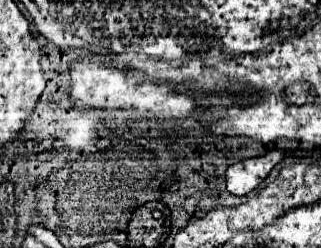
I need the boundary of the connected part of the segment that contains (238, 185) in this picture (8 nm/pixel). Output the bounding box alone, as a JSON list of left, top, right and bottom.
[226,149,286,195]

